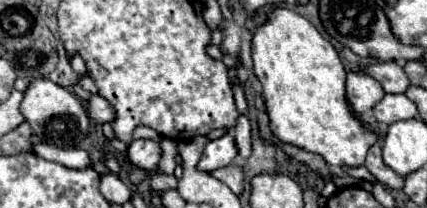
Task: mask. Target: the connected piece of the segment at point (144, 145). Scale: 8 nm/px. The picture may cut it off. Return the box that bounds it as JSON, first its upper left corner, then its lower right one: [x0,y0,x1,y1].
[129,139,161,171]

